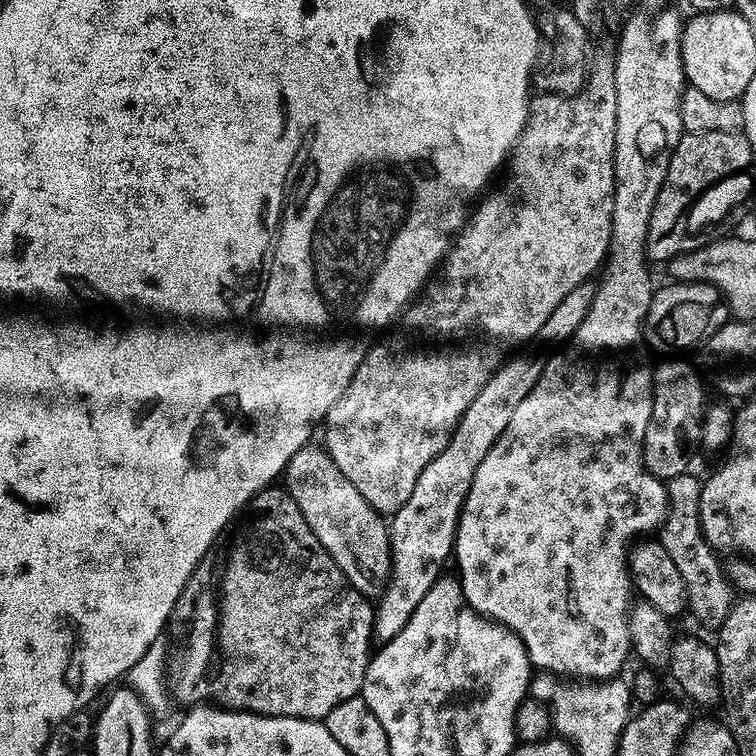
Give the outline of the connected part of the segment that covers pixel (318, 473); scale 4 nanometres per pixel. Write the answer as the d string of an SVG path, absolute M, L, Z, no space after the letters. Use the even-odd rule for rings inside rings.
M329 456L324 459L324 464L310 464L308 468L302 464L300 470L292 472L290 467L290 470L284 470L282 474L290 474L282 476L283 487L290 498L294 498L310 530L320 539L330 558L334 558L346 579L364 596L379 597L392 570L392 542L385 517L375 512L366 498L354 490L352 483Z

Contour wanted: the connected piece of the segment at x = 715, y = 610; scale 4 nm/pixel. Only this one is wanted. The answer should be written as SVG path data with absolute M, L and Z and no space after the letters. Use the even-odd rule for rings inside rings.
M688 478L669 480L666 484L668 490L668 512L658 529L660 545L670 556L670 562L676 567L677 577L686 589L686 600L692 603L692 616L710 634L723 627L734 611L732 604L733 589L726 581L726 576L720 573L720 564L704 537L704 528L700 525L700 505L697 493L692 490Z

